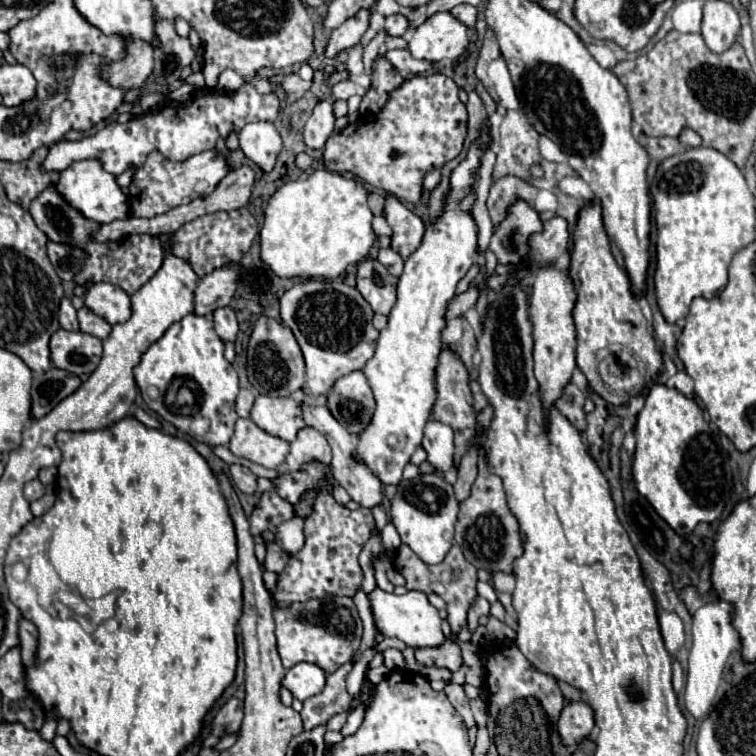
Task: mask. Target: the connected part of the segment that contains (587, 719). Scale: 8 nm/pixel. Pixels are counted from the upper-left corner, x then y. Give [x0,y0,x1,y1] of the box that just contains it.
[557,702,595,746]

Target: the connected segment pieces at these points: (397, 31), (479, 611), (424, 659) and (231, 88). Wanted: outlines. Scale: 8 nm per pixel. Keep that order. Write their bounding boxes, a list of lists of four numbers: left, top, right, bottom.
[[385,16,409,36],[467,596,490,633],[413,638,463,672],[217,70,243,92]]

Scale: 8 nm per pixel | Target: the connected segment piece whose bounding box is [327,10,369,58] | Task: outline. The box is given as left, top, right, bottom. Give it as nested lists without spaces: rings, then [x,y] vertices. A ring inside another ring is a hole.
[[[359,10],[355,16],[347,18],[341,26],[331,32],[331,40],[327,46],[327,56],[335,58],[341,50],[357,44],[361,36],[369,28],[369,10]]]

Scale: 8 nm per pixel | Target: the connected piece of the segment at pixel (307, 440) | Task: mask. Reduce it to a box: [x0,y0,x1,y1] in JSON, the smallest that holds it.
[285,426,331,472]

